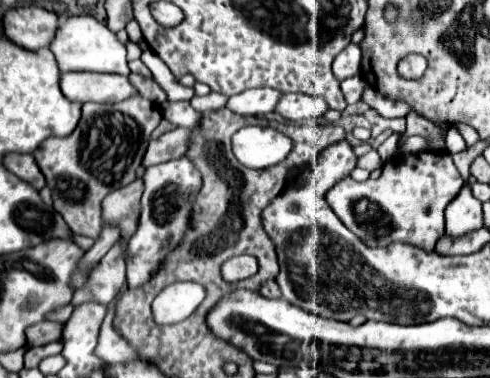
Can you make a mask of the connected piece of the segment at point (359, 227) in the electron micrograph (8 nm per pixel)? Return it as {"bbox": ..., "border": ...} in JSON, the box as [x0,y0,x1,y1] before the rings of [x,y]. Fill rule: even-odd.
{"bbox":[325,150,463,252],"border":[[[425,150],[389,160],[377,180],[355,182],[345,178],[328,190],[325,199],[341,222],[367,246],[403,242],[433,252],[437,240],[445,234],[443,212],[461,188],[463,178],[457,174],[451,154]]]}

